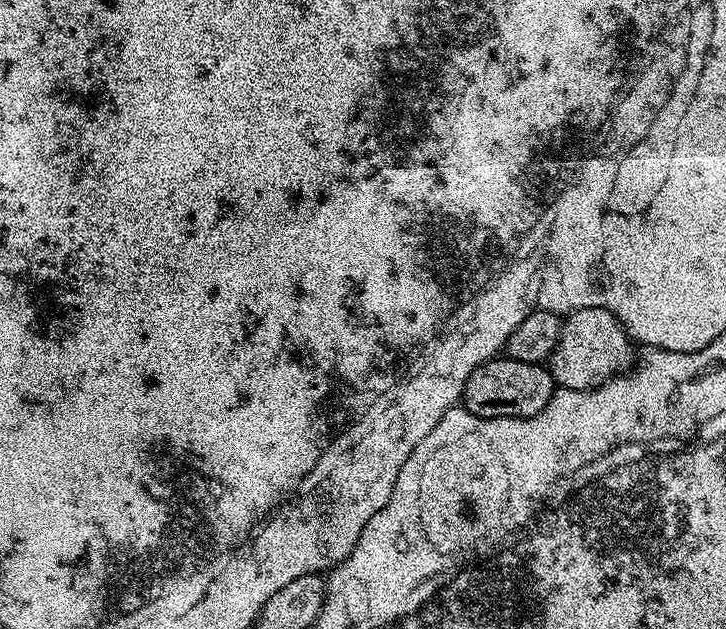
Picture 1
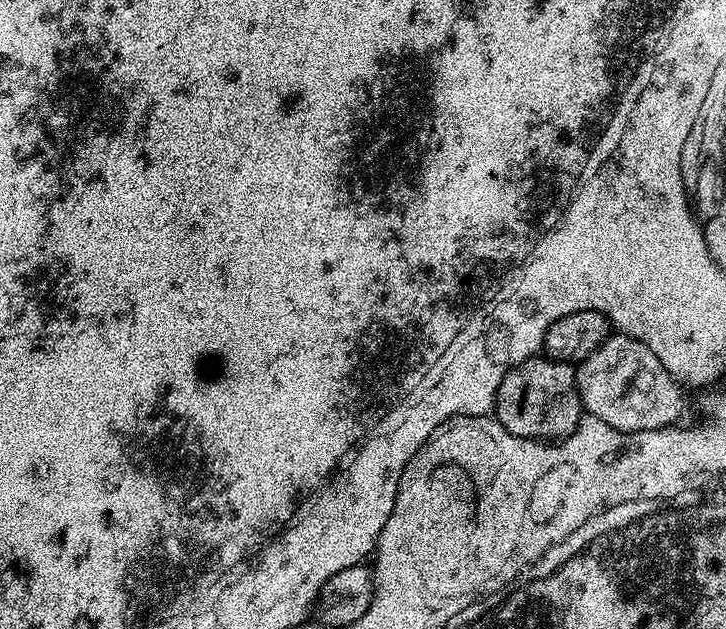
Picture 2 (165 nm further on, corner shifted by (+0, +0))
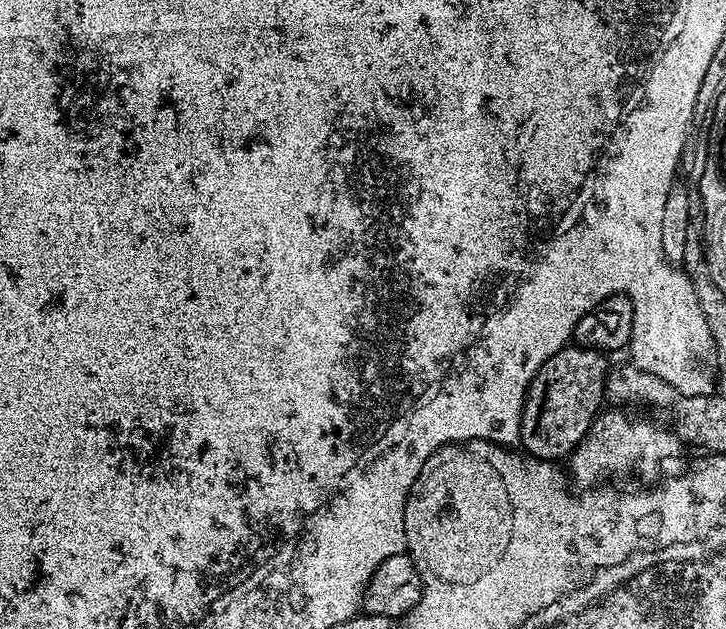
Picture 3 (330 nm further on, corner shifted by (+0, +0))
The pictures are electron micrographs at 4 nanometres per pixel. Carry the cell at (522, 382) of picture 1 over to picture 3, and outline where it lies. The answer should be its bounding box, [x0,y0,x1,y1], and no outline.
[519,346,609,461]

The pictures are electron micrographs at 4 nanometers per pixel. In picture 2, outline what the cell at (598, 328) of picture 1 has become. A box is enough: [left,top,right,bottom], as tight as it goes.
[576,334,685,432]

